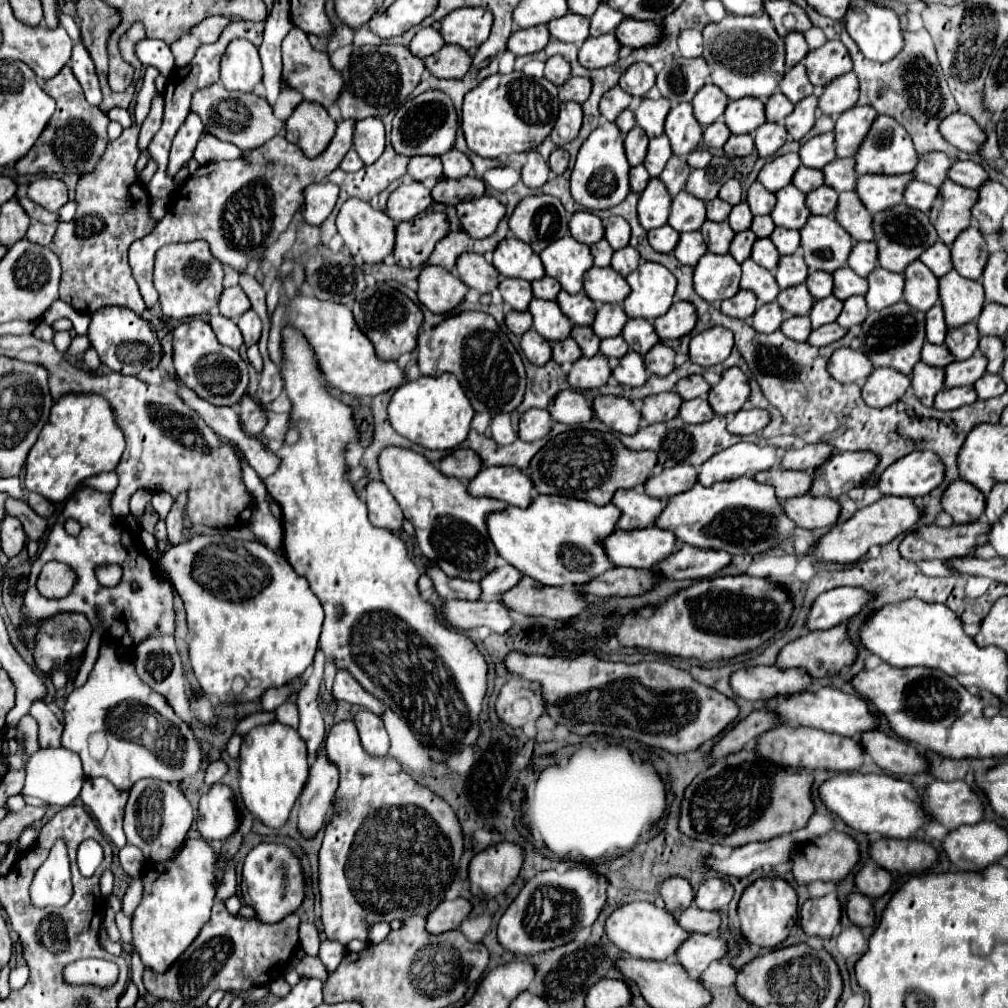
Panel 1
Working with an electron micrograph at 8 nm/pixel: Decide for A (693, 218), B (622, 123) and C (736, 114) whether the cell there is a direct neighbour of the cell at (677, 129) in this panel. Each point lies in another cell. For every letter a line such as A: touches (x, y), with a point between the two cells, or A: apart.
A: apart
B: apart
C: apart

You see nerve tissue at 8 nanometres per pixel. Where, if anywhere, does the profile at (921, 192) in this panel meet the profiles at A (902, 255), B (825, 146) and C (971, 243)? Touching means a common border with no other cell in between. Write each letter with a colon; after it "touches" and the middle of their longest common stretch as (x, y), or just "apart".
A: touches (914, 208)
B: apart
C: apart

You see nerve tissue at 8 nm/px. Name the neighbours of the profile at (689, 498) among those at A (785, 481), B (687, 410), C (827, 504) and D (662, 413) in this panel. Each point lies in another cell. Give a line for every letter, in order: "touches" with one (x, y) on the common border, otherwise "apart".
A: touches (767, 484)
B: apart
C: touches (787, 516)
D: apart

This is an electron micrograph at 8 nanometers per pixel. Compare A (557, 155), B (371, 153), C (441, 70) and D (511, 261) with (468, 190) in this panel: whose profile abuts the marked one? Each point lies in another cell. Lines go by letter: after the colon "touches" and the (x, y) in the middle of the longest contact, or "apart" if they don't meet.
A: apart
B: apart
C: apart
D: apart

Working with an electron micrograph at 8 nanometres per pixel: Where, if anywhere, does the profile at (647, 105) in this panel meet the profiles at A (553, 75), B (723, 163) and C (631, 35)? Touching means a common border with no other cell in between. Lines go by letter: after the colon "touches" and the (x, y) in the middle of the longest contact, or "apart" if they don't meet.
A: apart
B: apart
C: apart

